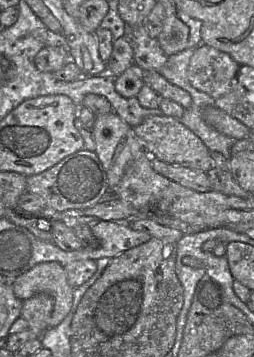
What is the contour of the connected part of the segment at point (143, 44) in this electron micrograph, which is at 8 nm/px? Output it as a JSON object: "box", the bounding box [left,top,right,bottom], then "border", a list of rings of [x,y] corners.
{"box":[125,25,169,72],"border":[[[126,25],[125,37],[133,49],[134,64],[145,72],[160,72],[169,57],[160,47],[158,39],[150,37],[144,25]]]}

